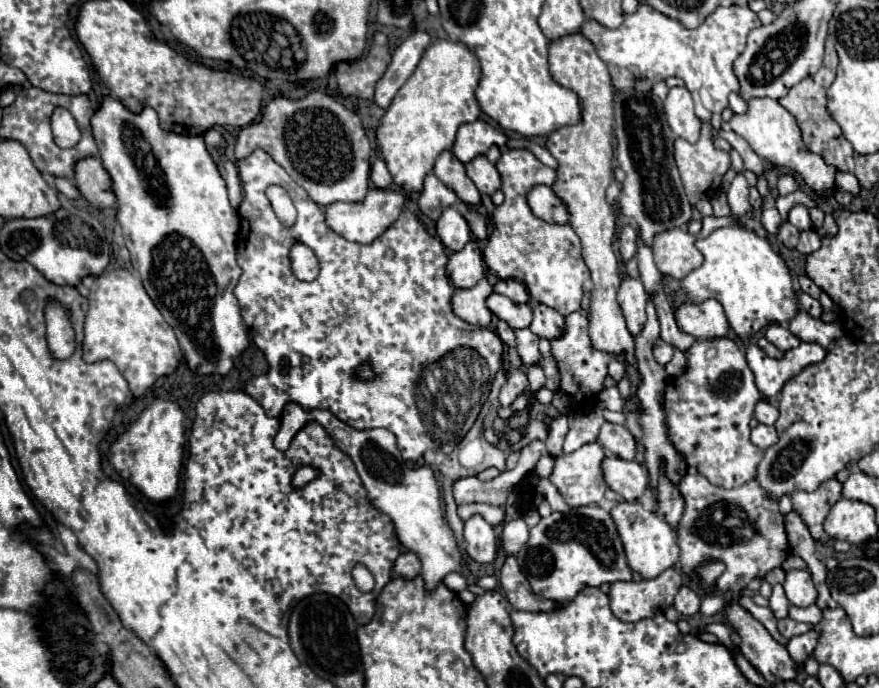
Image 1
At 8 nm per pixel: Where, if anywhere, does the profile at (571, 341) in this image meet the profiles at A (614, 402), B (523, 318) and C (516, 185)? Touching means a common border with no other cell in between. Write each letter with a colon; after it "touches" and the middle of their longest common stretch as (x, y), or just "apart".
A: touches (595, 397)
B: apart
C: touches (572, 312)

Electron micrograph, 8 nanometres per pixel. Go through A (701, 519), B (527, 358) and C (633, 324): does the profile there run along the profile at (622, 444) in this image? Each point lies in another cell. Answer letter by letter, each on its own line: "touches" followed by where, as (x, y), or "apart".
A: apart
B: apart
C: apart

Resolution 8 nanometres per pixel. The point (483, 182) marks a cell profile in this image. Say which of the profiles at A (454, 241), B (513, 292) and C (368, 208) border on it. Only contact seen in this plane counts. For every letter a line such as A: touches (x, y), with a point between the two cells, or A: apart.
A: apart
B: apart
C: apart

